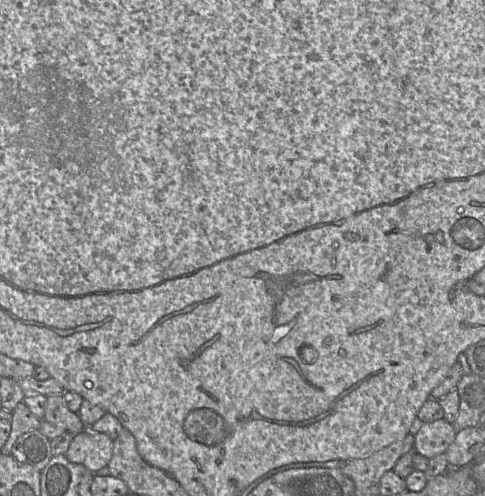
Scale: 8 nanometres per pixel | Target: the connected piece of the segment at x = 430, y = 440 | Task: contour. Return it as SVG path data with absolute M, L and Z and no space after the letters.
M444 417L433 422L418 423L413 431L414 449L428 459L446 453L453 442L456 429Z

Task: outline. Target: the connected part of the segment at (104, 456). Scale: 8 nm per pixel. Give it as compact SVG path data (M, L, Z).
M90 429L72 439L66 457L70 462L82 464L93 473L108 466L113 454L114 440L105 433Z

